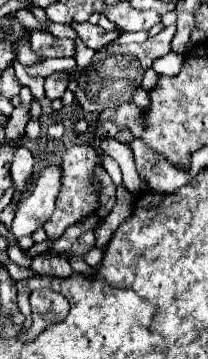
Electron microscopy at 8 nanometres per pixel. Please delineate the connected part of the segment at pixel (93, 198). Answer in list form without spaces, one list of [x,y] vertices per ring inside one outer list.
[[[85,144],[67,148],[61,158],[63,158],[61,160],[61,170],[63,170],[61,172],[61,190],[55,200],[55,212],[43,226],[47,234],[63,234],[67,230],[67,226],[77,224],[83,218],[87,218],[99,206],[99,190],[93,186],[93,178],[95,178],[93,174],[95,174],[95,168],[99,164],[103,164],[103,158],[91,146],[85,146]]]

